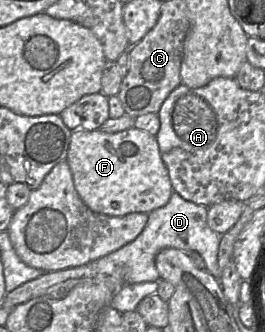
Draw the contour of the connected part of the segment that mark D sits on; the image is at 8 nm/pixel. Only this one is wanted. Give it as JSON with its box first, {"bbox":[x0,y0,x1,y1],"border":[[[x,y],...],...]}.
{"bbox":[92,192,223,284],"border":[[[173,192],[165,206],[148,214],[144,230],[134,241],[92,261],[92,264],[96,264],[96,267],[105,271],[113,271],[115,266],[128,266],[128,284],[158,282],[161,279],[155,266],[156,255],[163,249],[175,248],[198,252],[206,263],[206,270],[220,282],[222,271],[218,267],[218,250],[223,234],[218,234],[209,228],[207,210],[208,207],[187,201]]]}

